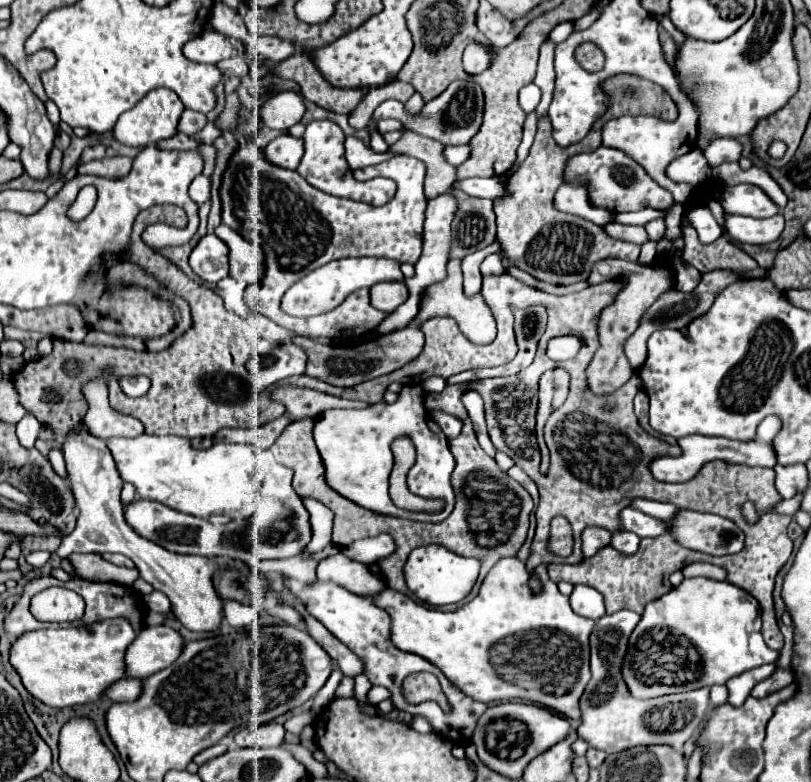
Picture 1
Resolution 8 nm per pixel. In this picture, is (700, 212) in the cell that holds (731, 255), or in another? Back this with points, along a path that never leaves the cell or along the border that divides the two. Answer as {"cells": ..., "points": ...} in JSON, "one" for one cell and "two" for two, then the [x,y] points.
{"cells":"two","points":[[684,217],[688,218],[690,226],[697,230],[699,241],[702,244],[714,244],[722,234]]}

